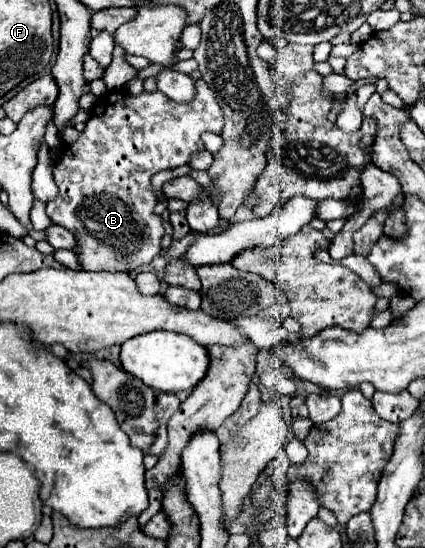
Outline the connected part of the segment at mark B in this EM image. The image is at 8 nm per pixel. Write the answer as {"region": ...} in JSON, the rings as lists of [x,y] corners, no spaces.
{"region":[[[198,80],[196,82],[196,100],[192,100],[192,104],[176,104],[174,100],[170,100],[168,96],[164,96],[162,92],[142,92],[138,96],[126,92],[126,90],[114,90],[114,92],[106,92],[98,98],[92,114],[90,114],[90,120],[86,122],[86,128],[84,132],[80,134],[80,138],[72,144],[72,146],[66,146],[62,150],[62,156],[60,160],[56,162],[54,166],[54,182],[58,186],[58,196],[46,204],[46,214],[48,218],[54,222],[54,224],[60,224],[64,226],[66,230],[70,230],[78,242],[76,246],[76,256],[78,256],[78,262],[82,266],[82,270],[108,270],[108,272],[130,272],[130,270],[138,270],[140,266],[144,264],[150,264],[160,252],[162,252],[162,236],[164,236],[164,220],[162,216],[154,214],[154,188],[152,188],[152,176],[162,172],[162,170],[170,170],[170,168],[176,168],[176,166],[182,166],[182,164],[188,164],[190,158],[198,152],[204,150],[204,142],[202,142],[202,134],[204,132],[212,132],[212,134],[220,134],[222,132],[222,126],[224,126],[224,116],[222,116],[222,110],[214,98],[214,92],[208,88],[208,84],[204,80]]]}

